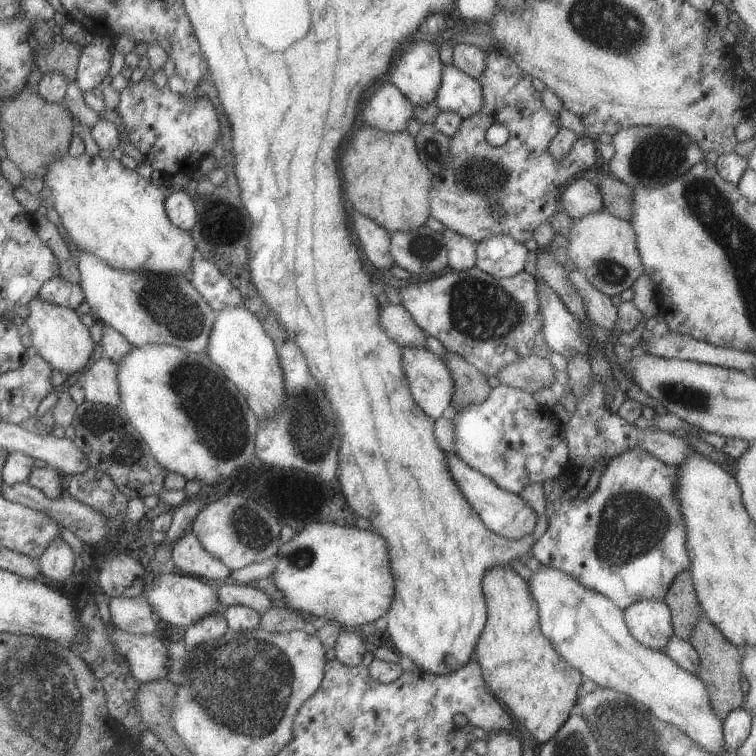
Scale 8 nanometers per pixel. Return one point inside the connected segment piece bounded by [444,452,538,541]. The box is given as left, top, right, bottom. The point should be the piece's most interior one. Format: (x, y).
(504, 513)

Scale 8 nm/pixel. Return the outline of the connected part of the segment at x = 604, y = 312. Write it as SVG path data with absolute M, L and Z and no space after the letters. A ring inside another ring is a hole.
M577 269L569 271L569 282L577 288L575 292L583 300L586 315L593 324L606 328L608 331L615 330L617 324L617 308L613 306L609 296L605 296L596 288L593 288L582 272Z

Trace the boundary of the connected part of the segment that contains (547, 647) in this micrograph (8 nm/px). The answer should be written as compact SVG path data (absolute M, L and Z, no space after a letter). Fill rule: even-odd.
M503 562L503 564L495 564L491 566L485 574L483 574L481 586L483 589L483 598L486 604L487 616L485 626L477 638L475 643L475 648L473 650L473 658L478 662L480 670L482 672L483 682L486 684L487 690L506 708L508 714L512 716L515 724L519 722L531 736L533 736L535 742L543 744L547 740L551 740L553 735L559 730L559 727L569 718L569 712L573 706L576 704L577 700L577 688L581 683L581 673L579 670L575 670L573 666L569 666L555 650L553 646L543 634L539 628L539 616L537 614L538 606L533 600L533 596L529 594L529 583L527 583L523 578L521 578L515 571L509 568L509 564Z

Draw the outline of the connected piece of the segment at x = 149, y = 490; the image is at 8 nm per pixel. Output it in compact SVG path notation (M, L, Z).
M85 400L76 406L71 426L74 428L72 441L87 457L88 466L108 474L117 490L128 500L158 495L162 491L163 480L168 472L155 460L147 443L131 426L121 408Z

